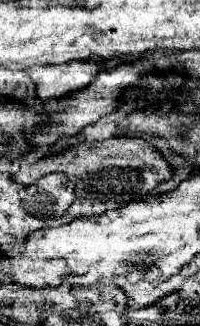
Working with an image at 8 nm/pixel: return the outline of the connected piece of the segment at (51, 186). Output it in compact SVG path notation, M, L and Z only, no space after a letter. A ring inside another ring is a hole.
M50 173L38 179L34 185L26 187L26 197L22 203L32 217L50 221L62 217L72 201L74 183L62 173Z

